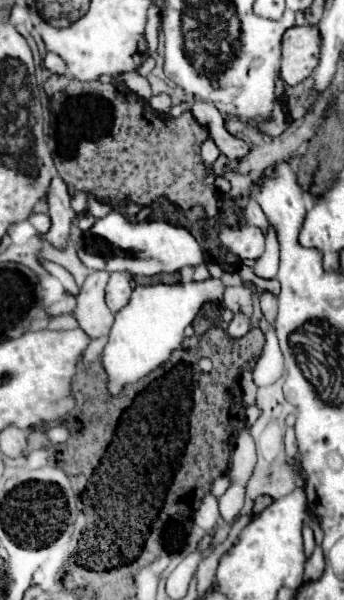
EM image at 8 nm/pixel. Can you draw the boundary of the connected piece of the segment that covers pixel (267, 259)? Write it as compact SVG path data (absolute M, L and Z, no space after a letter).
M268 226L266 230L266 250L264 254L256 260L254 264L254 274L258 278L266 278L266 280L272 280L276 278L276 272L278 272L278 260L280 260L280 250L278 250L278 236L276 236L276 230L274 226Z

